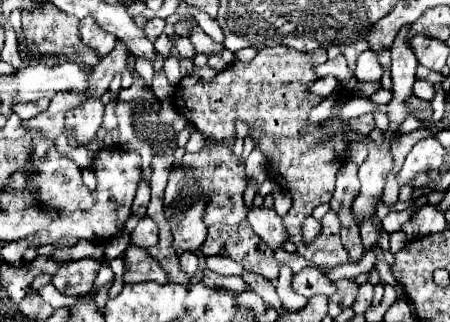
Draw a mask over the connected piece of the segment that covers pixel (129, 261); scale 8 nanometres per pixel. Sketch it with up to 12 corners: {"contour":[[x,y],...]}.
{"contour":[[128,245],[122,283],[156,281],[168,273],[146,249]]}

